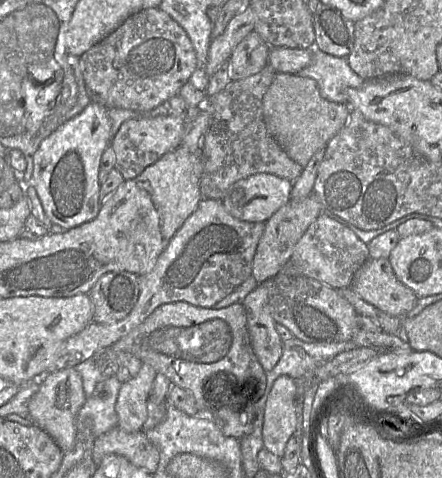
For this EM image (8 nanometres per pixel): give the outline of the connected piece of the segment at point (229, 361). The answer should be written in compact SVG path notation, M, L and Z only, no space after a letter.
M187 302L163 304L111 348L133 354L163 374L170 383L186 390L193 396L198 410L203 405L206 382L212 383L216 379L222 382L223 373L238 382L254 379L253 402L257 402L266 389L266 372L253 351L246 310L240 303L221 309L201 308Z

